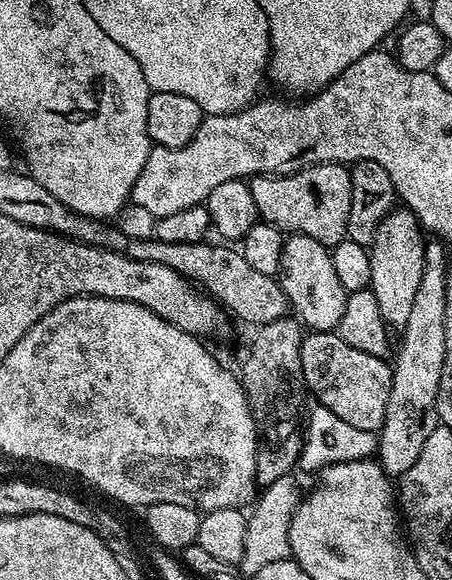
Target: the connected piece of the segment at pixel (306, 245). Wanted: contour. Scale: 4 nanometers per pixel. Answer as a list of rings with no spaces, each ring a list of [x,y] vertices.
[[[287,234],[282,240],[282,260],[276,278],[284,289],[287,304],[293,314],[310,331],[337,332],[340,317],[344,317],[348,292],[336,277],[330,252],[331,248],[312,237]]]

